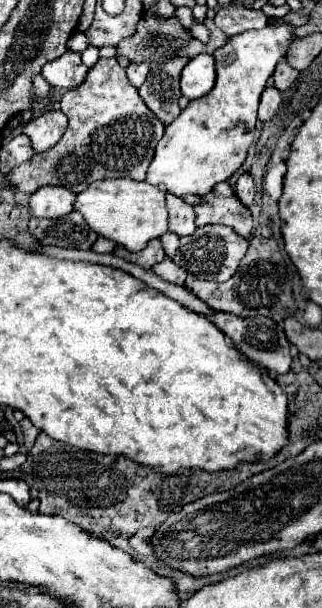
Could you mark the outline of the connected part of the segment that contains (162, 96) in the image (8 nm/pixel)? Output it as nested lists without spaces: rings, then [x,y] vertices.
[[[172,58],[168,62],[154,62],[146,82],[140,86],[140,96],[144,104],[168,126],[178,114],[180,98],[180,72],[186,66],[188,58]]]

